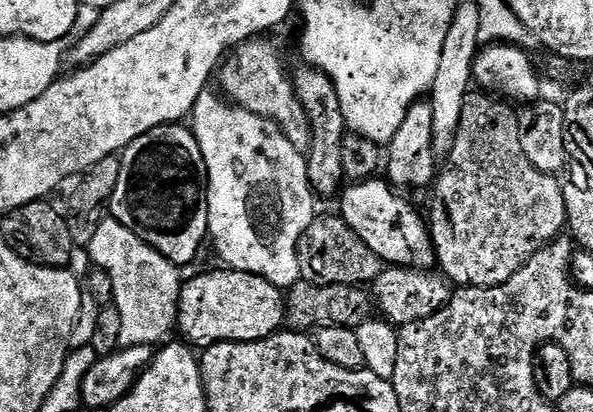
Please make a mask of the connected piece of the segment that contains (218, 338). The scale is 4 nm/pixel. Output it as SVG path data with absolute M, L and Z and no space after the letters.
M223 267L221 271L206 272L203 276L196 277L195 280L187 279L182 285L182 297L178 299L176 328L179 333L182 331L187 336L183 337L191 345L224 344L227 340L235 340L236 342L267 340L274 333L283 331L288 320L286 296L283 289L254 273L234 271L230 267Z

